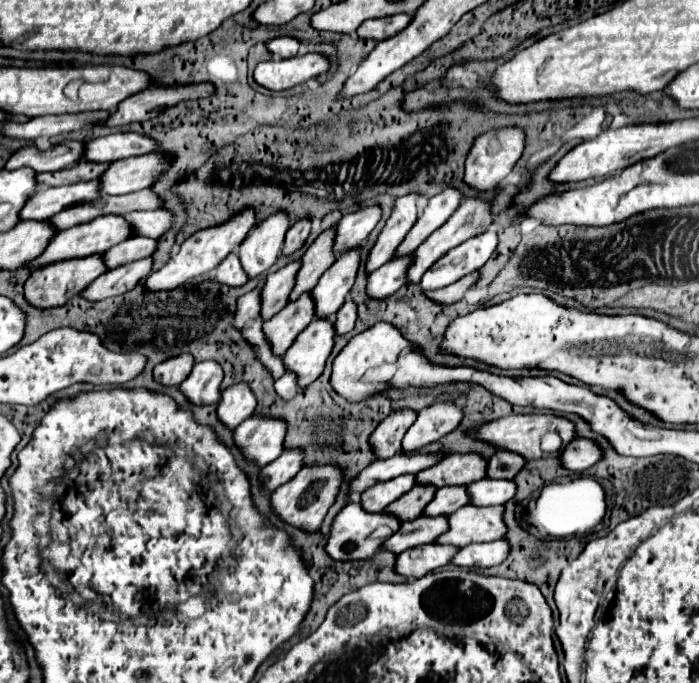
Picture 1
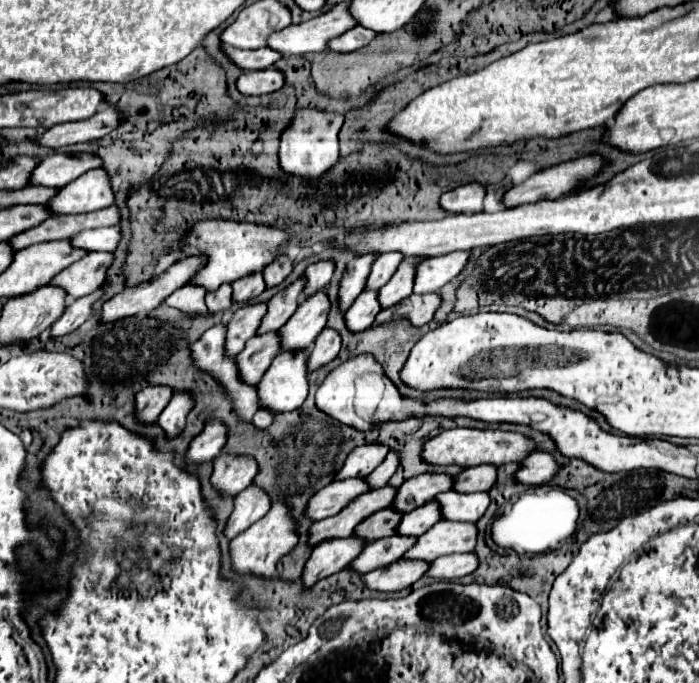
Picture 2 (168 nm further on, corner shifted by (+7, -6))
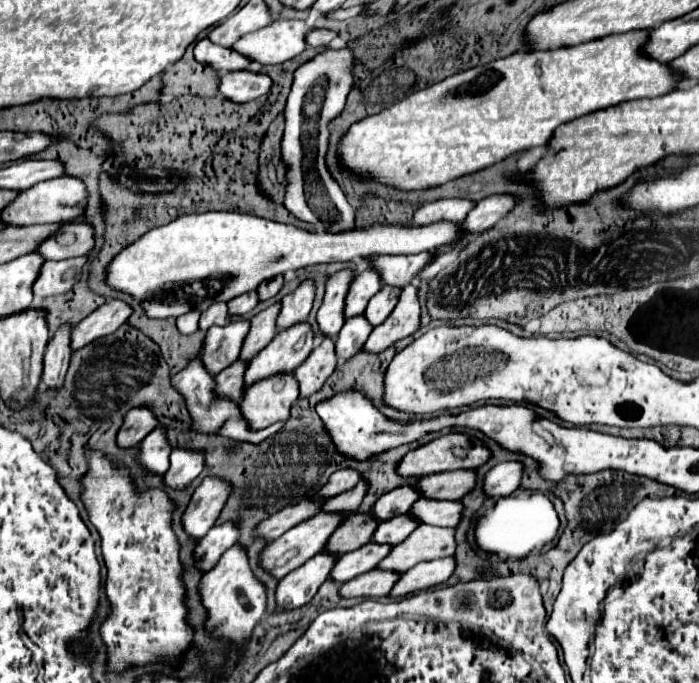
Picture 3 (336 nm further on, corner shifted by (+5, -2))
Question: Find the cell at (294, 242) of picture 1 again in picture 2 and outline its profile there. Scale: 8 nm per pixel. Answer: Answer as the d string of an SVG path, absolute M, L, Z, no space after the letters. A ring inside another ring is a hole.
M279 254L271 264L265 266L263 276L265 276L265 284L267 286L277 286L281 284L293 270L293 260L287 254Z

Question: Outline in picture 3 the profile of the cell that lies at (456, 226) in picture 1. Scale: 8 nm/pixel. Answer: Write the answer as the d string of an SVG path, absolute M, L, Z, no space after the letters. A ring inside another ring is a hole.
M387 286L383 290L379 290L371 300L369 300L369 306L365 310L365 318L369 320L369 324L375 328L379 326L395 308L397 304L397 298L399 298L399 288L397 286Z

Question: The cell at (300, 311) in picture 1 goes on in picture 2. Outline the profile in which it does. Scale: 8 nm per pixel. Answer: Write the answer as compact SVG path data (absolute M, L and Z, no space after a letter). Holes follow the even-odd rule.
M265 332L265 334L255 334L249 338L245 350L237 354L237 366L239 374L247 384L257 384L273 358L281 352L281 334L275 332Z

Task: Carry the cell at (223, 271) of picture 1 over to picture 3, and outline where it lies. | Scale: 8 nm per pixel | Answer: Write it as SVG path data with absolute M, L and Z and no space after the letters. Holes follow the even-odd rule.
M215 304L209 306L199 320L199 330L209 330L211 326L225 326L229 322L227 318L227 304Z

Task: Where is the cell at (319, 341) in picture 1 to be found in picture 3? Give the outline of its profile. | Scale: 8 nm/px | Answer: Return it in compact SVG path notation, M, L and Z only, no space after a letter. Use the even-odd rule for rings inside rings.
M295 376L257 382L247 390L243 402L239 402L241 418L249 430L263 430L277 420L287 420L291 404L297 398L299 386L295 386Z

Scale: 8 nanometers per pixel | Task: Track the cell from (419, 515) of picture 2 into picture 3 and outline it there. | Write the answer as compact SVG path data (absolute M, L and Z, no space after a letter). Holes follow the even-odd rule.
M395 516L395 518L389 518L385 522L379 522L375 534L373 534L373 542L377 544L389 544L389 546L395 546L399 542L403 542L411 530L415 530L417 522L411 522L411 518L405 516Z

